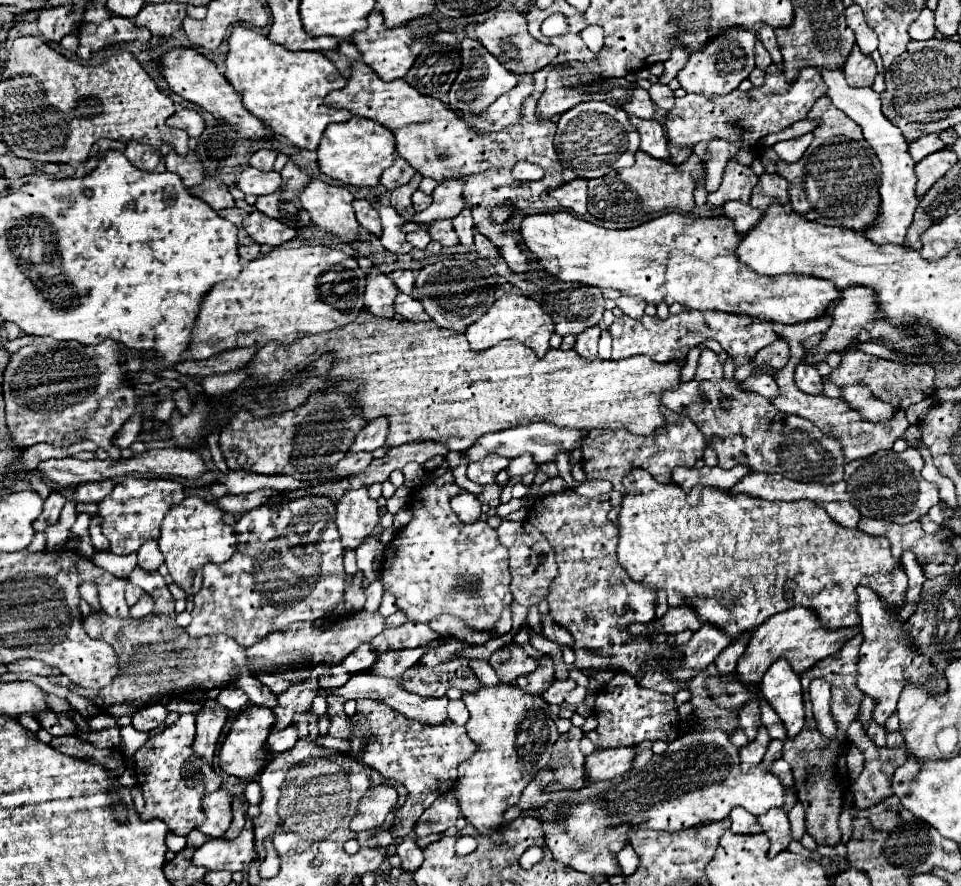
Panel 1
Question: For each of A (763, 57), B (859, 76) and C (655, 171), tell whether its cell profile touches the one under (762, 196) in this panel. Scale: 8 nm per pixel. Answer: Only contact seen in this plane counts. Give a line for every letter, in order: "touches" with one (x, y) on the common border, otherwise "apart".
A: apart
B: apart
C: apart

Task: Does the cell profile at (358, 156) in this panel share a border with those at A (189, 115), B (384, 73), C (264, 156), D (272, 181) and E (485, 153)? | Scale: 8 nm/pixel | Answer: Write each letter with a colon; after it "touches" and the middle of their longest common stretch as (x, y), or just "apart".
A: apart
B: apart
C: apart
D: apart
E: touches (383, 126)

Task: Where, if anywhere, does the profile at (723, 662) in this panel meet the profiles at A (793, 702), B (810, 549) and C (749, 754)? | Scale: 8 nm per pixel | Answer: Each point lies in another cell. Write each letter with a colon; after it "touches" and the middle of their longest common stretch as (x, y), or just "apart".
A: apart
B: touches (741, 634)
C: apart

